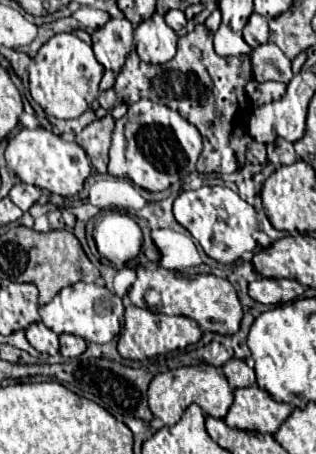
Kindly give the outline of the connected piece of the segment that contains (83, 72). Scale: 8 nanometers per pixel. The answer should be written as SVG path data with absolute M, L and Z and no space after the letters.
M58 33L48 43L44 43L38 55L30 63L30 95L44 109L46 115L56 119L76 119L80 117L94 99L100 95L100 79L104 67L96 61L92 47L80 41L74 33Z

